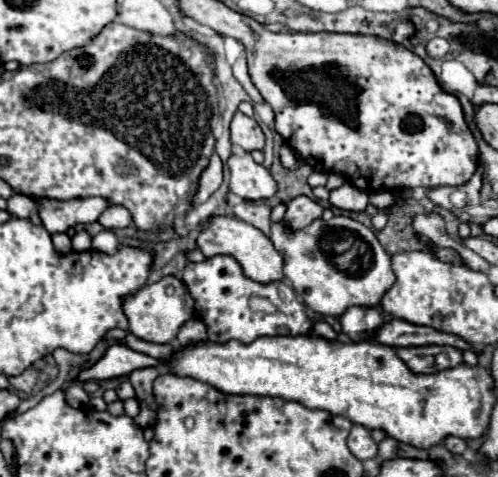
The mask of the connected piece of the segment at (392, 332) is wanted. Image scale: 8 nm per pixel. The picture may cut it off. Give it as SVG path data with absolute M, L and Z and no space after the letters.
M390 319L386 321L378 333L376 339L382 345L388 347L414 347L414 345L452 345L456 349L462 351L474 351L474 353L482 353L480 349L476 349L472 343L464 341L462 337L452 337L452 333L440 333L436 329L428 329L424 325L412 325L408 321L400 321L400 319Z

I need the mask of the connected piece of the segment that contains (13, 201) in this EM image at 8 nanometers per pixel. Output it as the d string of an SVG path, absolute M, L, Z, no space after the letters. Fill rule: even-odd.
M19 193L14 194L7 200L7 210L12 218L30 219L34 225L40 225L36 203L30 197L20 195Z

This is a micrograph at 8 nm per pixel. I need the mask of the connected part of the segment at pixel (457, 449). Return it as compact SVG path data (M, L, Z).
M446 437L446 439L444 439L444 445L446 445L446 449L448 449L450 453L454 453L454 455L460 455L460 453L466 451L466 441L460 439L460 437Z

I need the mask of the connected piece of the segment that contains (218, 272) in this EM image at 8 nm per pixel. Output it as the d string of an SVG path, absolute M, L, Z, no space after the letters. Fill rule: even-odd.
M216 255L212 259L206 259L204 263L188 263L182 277L184 285L188 287L196 315L202 317L202 321L208 327L208 339L210 341L240 341L240 343L252 343L256 337L262 335L292 335L298 337L300 333L314 333L314 321L308 315L308 307L296 297L294 289L284 283L276 281L270 285L260 285L248 277L242 275L242 267L234 257L228 255ZM252 297L264 297L268 299L278 313L260 313L250 309Z

